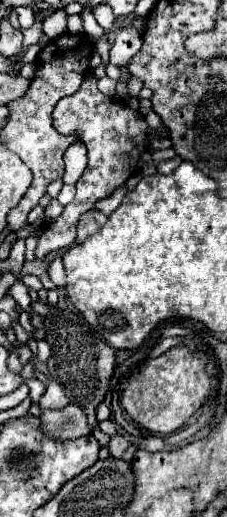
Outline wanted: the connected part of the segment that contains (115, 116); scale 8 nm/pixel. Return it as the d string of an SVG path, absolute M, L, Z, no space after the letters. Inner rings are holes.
M89 77L85 79L85 83L81 85L81 89L77 93L63 97L55 105L53 127L59 134L65 136L73 131L79 133L81 141L87 147L89 161L87 161L87 167L85 167L81 179L75 183L75 187L77 187L75 199L63 209L63 213L53 223L47 225L47 229L45 229L47 235L39 235L39 245L35 249L37 259L45 259L45 255L49 255L51 251L69 247L77 237L79 217L83 213L87 213L89 209L93 209L93 205L99 199L111 197L115 189L125 185L125 181L135 173L141 153L145 153L149 149L151 137L167 137L167 133L169 133L165 127L151 129L139 111L131 109L123 99L103 95L97 89L97 81L89 79ZM99 169L105 169L105 175Z

